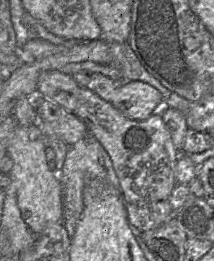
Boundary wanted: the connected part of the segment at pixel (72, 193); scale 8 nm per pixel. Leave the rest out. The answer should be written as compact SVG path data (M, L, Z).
M91 134L69 146L64 165L58 172L58 177L63 186L63 224L71 238L84 208L83 192L87 179L101 181L117 189L119 189L119 179L109 154Z

